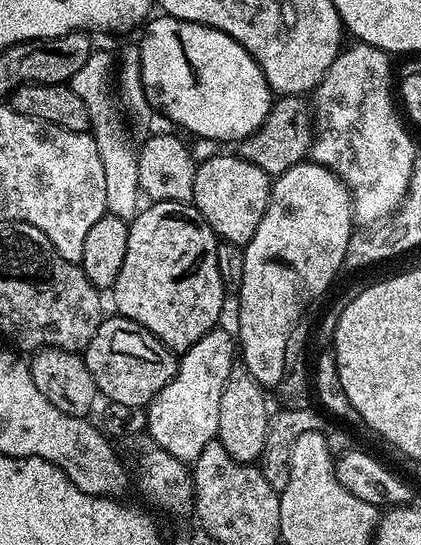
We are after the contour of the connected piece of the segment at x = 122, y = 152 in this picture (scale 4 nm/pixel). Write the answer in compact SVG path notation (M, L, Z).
M93 51L90 58L86 58L86 62L82 65L82 70L78 70L78 74L74 74L74 78L70 82L70 87L74 90L74 94L78 94L78 98L82 98L82 102L86 102L86 110L90 110L90 118L92 126L90 135L96 139L98 146L98 158L102 158L102 170L106 177L106 206L108 207L107 215L117 216L129 222L135 220L140 213L142 207L142 193L140 191L140 183L138 182L138 162L136 161L136 152L134 144L128 141L128 132L124 129L124 120L120 117L120 112L116 109L116 100L112 97L112 56L108 52Z

